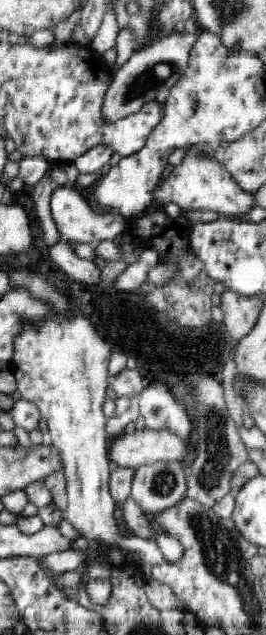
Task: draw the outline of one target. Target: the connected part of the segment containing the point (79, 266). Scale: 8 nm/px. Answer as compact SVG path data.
M61 240L49 248L53 262L75 282L85 285L101 285L101 271L93 261L80 258L73 250L79 242Z

